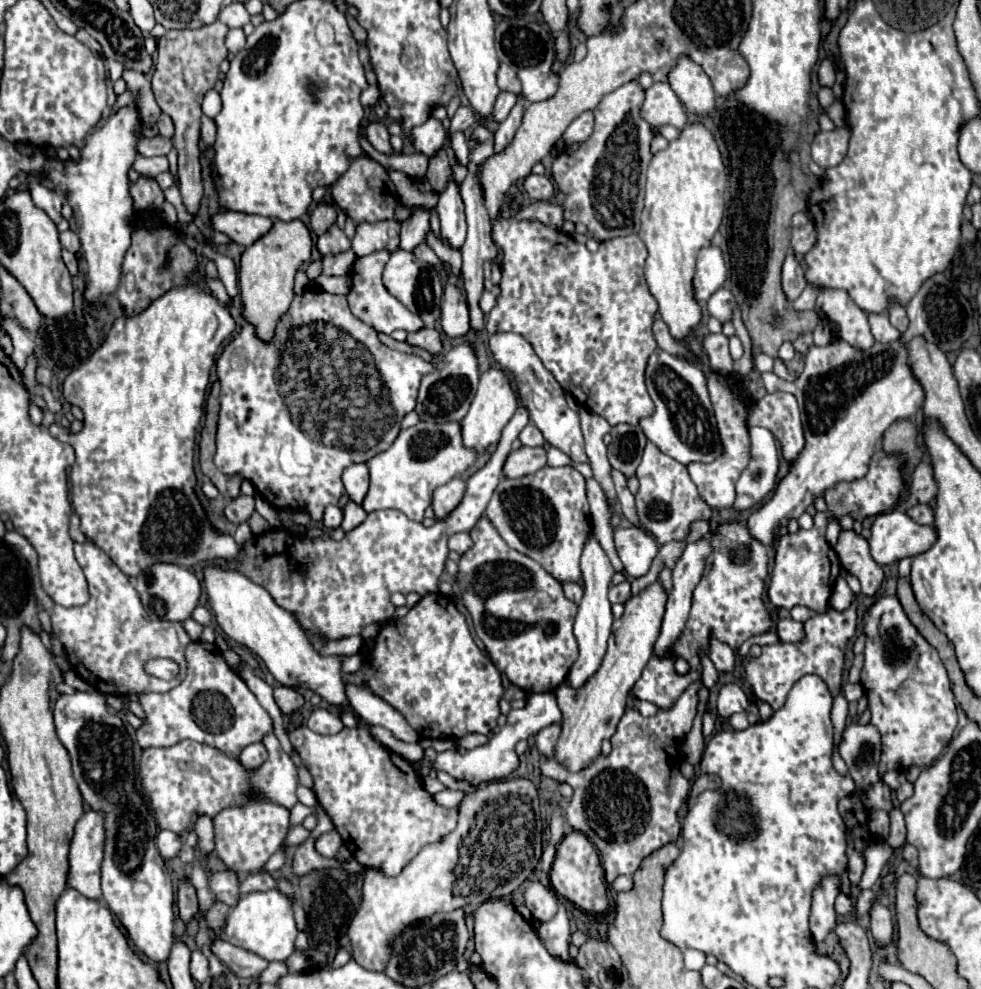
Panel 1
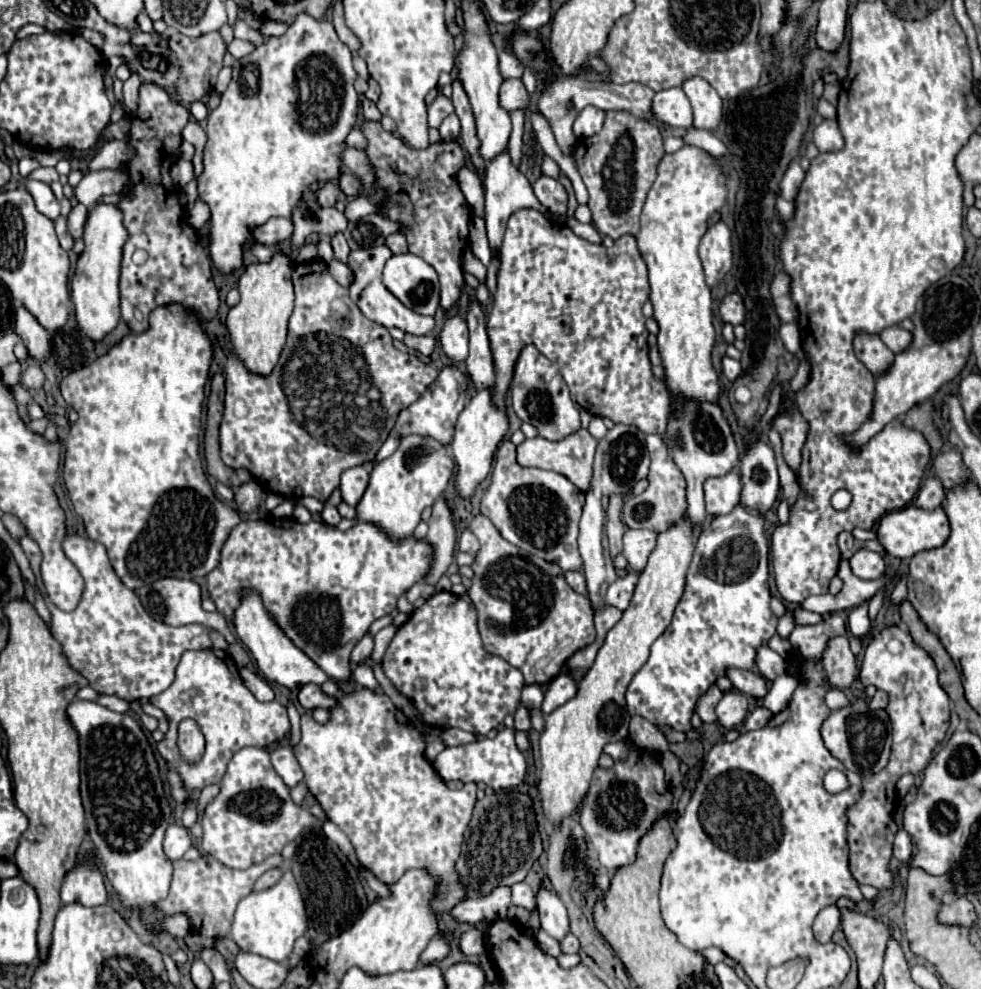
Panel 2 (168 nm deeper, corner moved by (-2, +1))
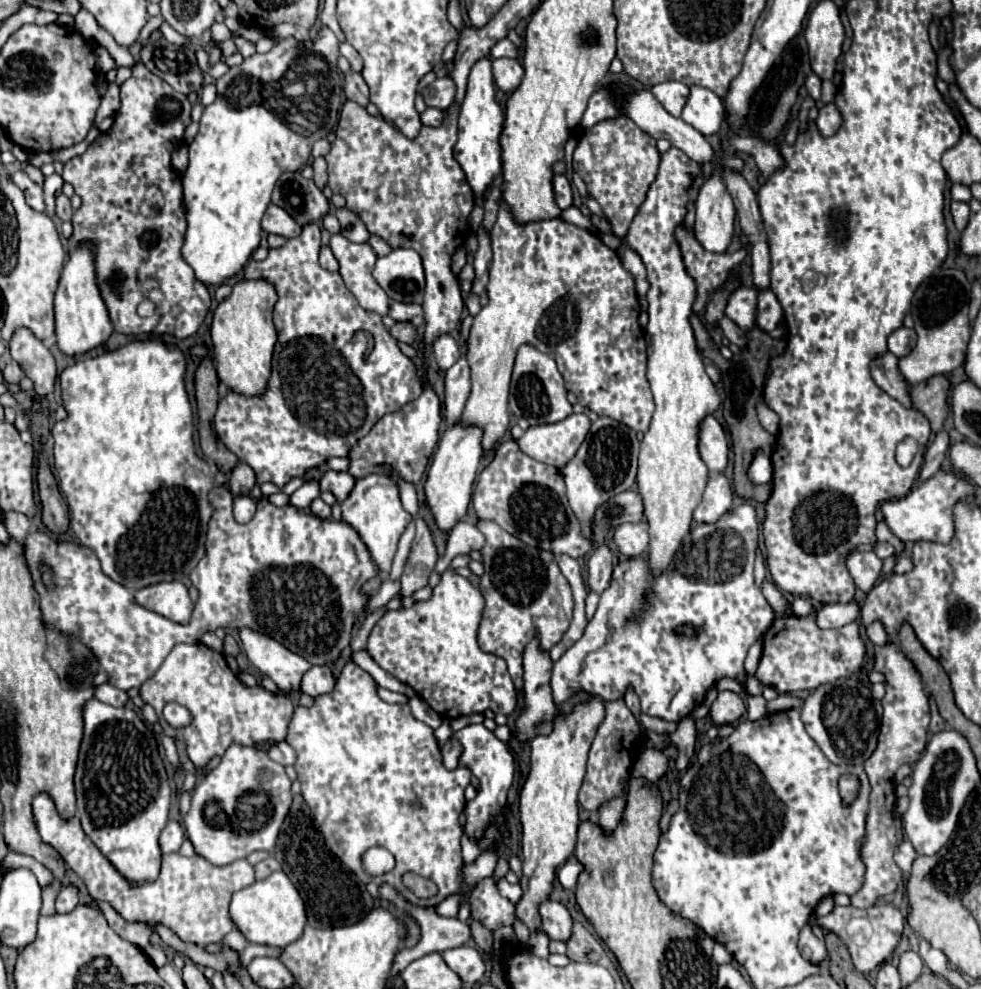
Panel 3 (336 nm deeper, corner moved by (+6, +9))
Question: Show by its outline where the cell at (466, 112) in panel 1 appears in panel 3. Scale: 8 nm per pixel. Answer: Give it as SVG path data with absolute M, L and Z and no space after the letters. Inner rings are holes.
M428 107L428 109L420 115L422 125L428 125L428 127L438 127L438 125L442 123L442 119L444 119L444 113L442 113L440 109L436 109L436 107Z

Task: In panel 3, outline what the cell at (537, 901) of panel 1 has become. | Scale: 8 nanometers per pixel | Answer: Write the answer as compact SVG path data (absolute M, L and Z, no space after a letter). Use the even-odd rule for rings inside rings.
M546 901L540 907L540 915L542 915L542 929L550 939L556 941L568 941L572 937L572 917L570 911L556 901Z

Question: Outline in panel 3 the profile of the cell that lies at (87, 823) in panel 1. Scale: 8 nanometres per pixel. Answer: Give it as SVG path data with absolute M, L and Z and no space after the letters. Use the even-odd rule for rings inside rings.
M74 885L64 887L64 889L58 893L58 897L56 897L56 913L66 915L66 913L74 911L76 905L78 905L78 893L76 893L76 887L74 887Z

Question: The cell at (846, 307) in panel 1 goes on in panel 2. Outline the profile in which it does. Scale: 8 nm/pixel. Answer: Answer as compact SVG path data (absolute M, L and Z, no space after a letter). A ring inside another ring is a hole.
M872 333L854 335L854 353L874 375L878 375L878 371L882 371L882 367L894 359L894 353L880 341L878 335Z

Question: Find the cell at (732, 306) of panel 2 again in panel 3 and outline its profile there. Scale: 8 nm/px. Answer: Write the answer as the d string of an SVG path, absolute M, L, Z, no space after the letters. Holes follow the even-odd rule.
M740 287L730 295L726 317L730 317L740 329L748 331L756 323L756 303L758 303L758 291L752 287Z

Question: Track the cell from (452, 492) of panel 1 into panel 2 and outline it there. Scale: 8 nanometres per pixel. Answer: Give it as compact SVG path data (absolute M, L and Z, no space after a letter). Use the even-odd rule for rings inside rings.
M442 495L434 503L432 517L428 519L428 535L426 541L434 547L434 563L426 583L434 585L450 567L454 559L454 545L456 545L456 527L454 527L454 513L448 499Z

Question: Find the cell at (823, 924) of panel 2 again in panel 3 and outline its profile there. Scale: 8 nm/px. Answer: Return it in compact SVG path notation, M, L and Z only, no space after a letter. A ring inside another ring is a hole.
M806 925L800 931L800 941L798 949L802 957L814 965L820 965L826 959L826 945L824 945L824 933L820 927L810 927Z

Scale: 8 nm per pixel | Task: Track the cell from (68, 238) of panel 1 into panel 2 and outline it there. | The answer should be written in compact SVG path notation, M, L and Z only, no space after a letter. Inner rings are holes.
M74 205L72 213L68 217L68 233L72 235L72 239L82 239L82 231L84 231L84 223L86 223L86 205Z

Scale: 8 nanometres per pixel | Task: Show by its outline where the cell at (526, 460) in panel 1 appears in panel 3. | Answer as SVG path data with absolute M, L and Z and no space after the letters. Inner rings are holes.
M572 413L566 419L550 425L534 425L520 439L522 451L546 465L562 469L582 445L590 429L586 413Z

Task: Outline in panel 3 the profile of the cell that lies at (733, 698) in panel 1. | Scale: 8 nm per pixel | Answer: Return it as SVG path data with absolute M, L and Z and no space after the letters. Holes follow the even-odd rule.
M722 691L710 707L710 717L716 725L732 725L746 713L746 705L738 693Z

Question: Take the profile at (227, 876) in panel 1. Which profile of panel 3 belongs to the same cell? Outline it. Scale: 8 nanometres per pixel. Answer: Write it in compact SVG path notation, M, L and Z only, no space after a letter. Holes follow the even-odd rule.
M48 793L34 795L32 815L42 841L52 845L60 853L64 863L86 883L88 893L94 899L110 903L126 921L160 923L172 929L182 941L192 941L202 947L208 943L220 943L222 937L236 927L228 913L230 899L236 891L250 887L256 881L252 879L254 867L246 859L238 859L224 867L214 867L200 855L182 857L180 853L170 853L170 855L162 855L162 867L158 879L150 883L134 885L126 877L122 877L118 869L92 843L92 839L84 835L78 817L72 819L60 817Z

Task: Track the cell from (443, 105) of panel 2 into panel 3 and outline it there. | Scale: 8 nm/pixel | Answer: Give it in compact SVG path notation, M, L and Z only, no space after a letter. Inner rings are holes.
M444 75L440 79L436 79L432 85L428 85L424 91L422 91L422 97L426 101L428 107L436 107L436 109L446 109L450 107L450 103L454 101L454 95L456 95L456 85L454 81L450 79L450 75Z

